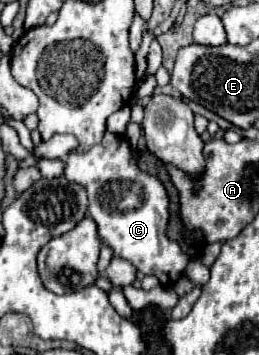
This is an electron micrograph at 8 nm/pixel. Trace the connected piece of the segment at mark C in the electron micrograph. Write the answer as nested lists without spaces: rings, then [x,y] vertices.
[[[106,132],[102,142],[84,154],[76,154],[78,142],[74,136],[54,134],[48,142],[34,146],[36,158],[64,162],[64,178],[80,184],[88,192],[88,216],[98,226],[98,236],[104,246],[110,246],[114,256],[132,262],[142,274],[156,276],[162,286],[180,280],[190,258],[182,248],[166,238],[168,224],[168,196],[156,176],[140,172],[130,154],[130,144],[112,132]]]

